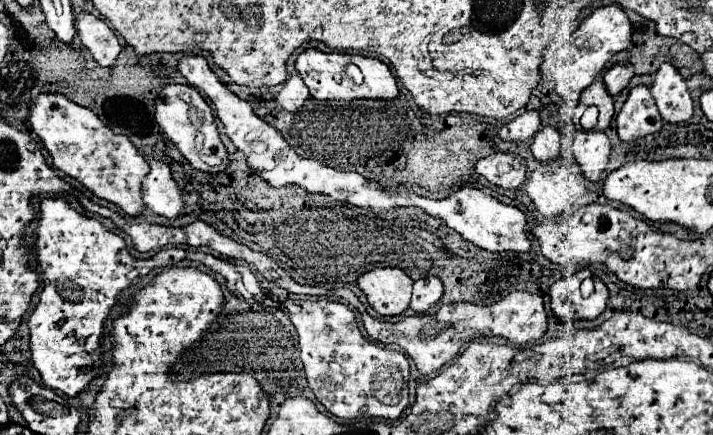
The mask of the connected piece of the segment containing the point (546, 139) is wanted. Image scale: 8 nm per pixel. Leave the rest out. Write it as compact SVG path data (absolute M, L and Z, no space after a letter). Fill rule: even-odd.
M542 126L534 134L534 138L532 138L530 152L540 162L558 158L560 156L560 136L558 136L558 130L554 126Z

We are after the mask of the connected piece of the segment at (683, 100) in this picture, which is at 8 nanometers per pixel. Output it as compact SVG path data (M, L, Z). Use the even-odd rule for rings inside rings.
M670 62L660 64L658 72L654 74L654 84L650 90L666 122L676 124L692 116L692 98L688 86L674 64Z

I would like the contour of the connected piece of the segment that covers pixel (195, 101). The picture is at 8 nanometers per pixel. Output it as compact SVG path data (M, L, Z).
M166 84L162 86L160 94L158 94L160 102L156 102L156 122L160 124L160 128L166 132L166 136L178 146L178 150L184 154L184 158L202 172L210 172L216 174L220 172L220 166L210 166L206 160L202 160L202 156L196 152L196 136L202 134L204 136L204 144L202 144L202 154L204 156L216 156L218 162L226 164L226 148L218 136L216 130L216 122L214 122L214 114L212 108L208 106L208 102L198 94L198 90L194 90L192 86L186 84Z

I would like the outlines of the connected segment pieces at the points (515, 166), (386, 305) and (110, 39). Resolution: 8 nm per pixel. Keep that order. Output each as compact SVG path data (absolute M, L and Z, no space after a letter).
M492 154L476 164L476 172L502 188L518 188L526 180L526 160L516 154Z
M374 268L358 278L368 304L382 316L396 316L408 308L414 280L400 268Z
M86 10L76 14L74 26L78 30L80 42L92 52L94 60L100 66L114 66L116 56L122 48L114 30L110 30L104 20L100 20L98 16L88 14Z

